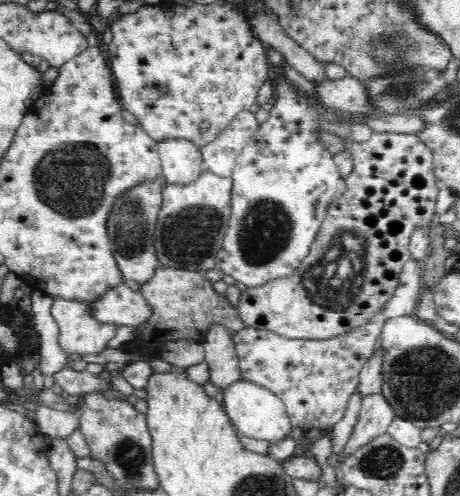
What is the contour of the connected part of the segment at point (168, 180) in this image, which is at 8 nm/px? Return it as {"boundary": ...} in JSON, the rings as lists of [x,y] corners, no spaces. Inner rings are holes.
{"boundary":[[[184,137],[157,141],[161,178],[165,184],[188,184],[202,172],[201,147]]]}

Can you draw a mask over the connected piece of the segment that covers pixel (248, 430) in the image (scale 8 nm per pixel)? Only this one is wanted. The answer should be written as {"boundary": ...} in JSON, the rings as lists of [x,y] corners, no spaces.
{"boundary":[[[242,378],[225,384],[221,390],[223,407],[243,439],[266,439],[273,443],[289,436],[292,426],[291,420],[285,411],[285,404],[272,391]]]}

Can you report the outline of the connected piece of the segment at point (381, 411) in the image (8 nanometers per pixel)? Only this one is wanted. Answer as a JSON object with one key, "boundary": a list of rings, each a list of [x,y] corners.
{"boundary":[[[381,390],[362,393],[357,423],[353,428],[353,434],[349,436],[344,452],[366,444],[376,435],[389,432],[389,424],[394,415],[392,405],[386,400]]]}

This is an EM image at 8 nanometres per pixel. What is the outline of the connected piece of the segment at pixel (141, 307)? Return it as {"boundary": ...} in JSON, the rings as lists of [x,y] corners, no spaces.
{"boundary":[[[122,283],[95,300],[95,314],[102,321],[139,328],[154,314],[154,307],[141,291]]]}

